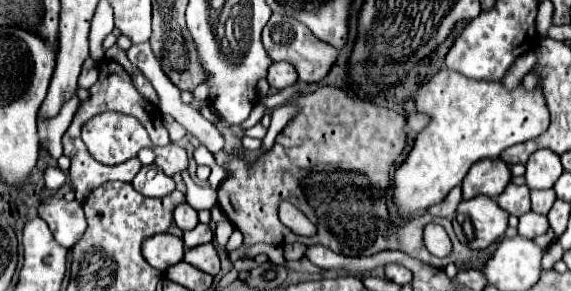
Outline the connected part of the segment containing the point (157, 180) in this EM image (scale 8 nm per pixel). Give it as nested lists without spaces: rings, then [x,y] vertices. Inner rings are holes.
[[[153,165],[141,167],[131,185],[145,197],[165,197],[175,189],[175,181]]]

